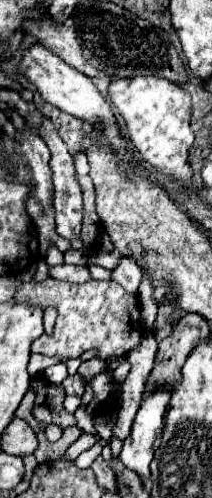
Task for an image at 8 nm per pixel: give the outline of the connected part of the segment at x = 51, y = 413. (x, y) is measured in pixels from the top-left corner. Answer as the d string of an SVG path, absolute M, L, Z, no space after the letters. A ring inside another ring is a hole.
M33 379L31 385L37 391L37 401L33 409L33 415L37 421L55 423L55 425L75 425L75 417L63 409L63 387L61 385L55 385L43 379Z

